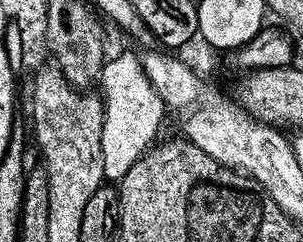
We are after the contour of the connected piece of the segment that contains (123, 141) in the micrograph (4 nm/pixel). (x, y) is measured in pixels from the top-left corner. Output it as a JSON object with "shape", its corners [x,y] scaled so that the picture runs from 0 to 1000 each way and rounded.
{"shape":[[[386,227],[356,248],[343,285],[333,293],[327,331],[330,355],[347,355],[347,393],[340,393],[347,496],[337,525],[340,591],[340,715],[347,740],[360,748],[393,748],[459,665],[459,649],[475,640],[495,607],[508,603],[518,537],[531,525],[531,488],[551,475],[551,446],[535,426],[528,397],[488,326],[475,293],[469,248],[449,227]]]}

